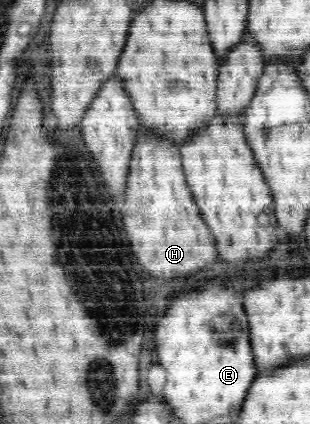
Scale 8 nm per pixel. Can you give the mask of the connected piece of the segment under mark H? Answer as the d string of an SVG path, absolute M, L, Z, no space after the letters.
M140 127L131 159L122 212L130 216L124 218L124 226L130 248L142 268L150 276L170 280L214 264L218 260L216 244L212 244L212 234L200 218L192 191L186 184L180 148L147 134Z

